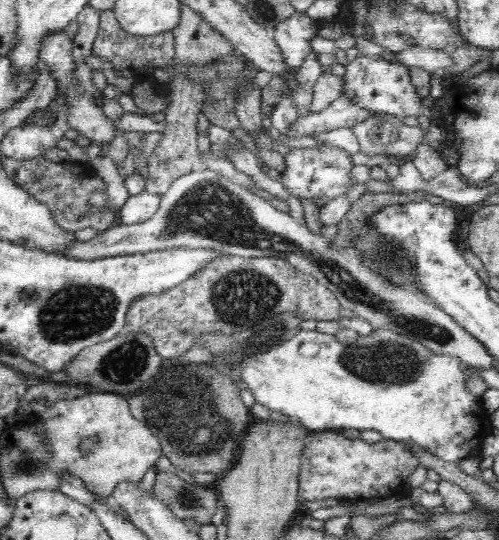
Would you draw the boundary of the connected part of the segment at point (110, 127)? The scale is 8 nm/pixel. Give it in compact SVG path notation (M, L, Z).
M63 30L48 32L42 38L42 44L40 44L40 50L38 50L38 63L42 63L52 73L52 77L56 81L56 92L58 97L62 97L62 103L64 103L68 130L71 128L72 130L78 130L82 134L82 138L92 140L96 146L109 146L118 130L106 117L102 106L95 101L95 98L81 88L77 79L77 66L71 53L72 49L73 40L66 35L66 32Z

